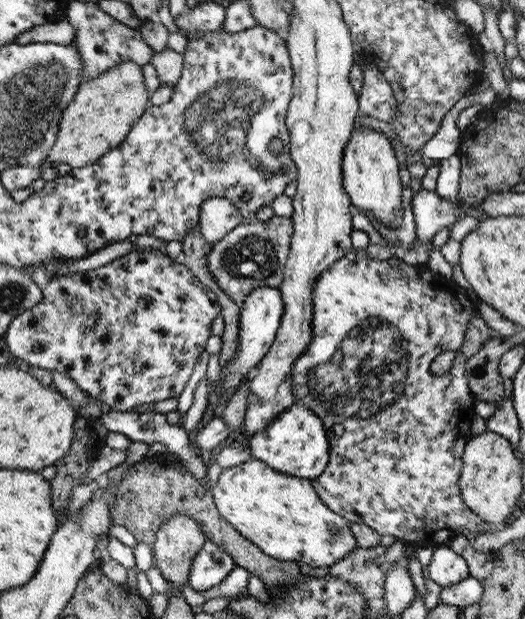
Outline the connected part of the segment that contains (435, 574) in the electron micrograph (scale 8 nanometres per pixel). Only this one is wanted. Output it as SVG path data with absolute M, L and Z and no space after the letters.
M439 545L428 551L426 566L429 567L429 578L435 584L448 587L469 577L467 563L462 556L454 553L449 545Z

